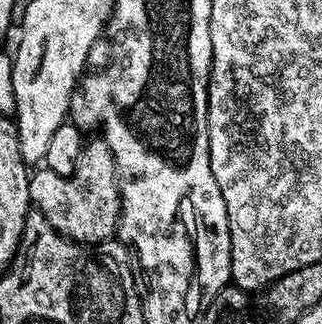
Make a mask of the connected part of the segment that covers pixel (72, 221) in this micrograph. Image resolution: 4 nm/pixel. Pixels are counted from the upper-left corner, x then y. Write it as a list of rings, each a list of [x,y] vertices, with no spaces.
[[[105,139],[87,140],[71,177],[38,167],[30,173],[30,203],[43,213],[58,232],[80,245],[100,245],[120,229],[122,190],[118,188],[118,168]]]

